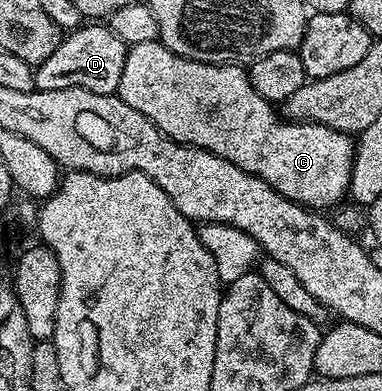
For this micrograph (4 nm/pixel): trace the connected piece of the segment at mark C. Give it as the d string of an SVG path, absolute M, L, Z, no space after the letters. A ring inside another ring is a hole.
M159 40L138 43L131 46L126 55L118 96L134 107L134 111L146 115L146 119L153 121L172 140L182 145L193 145L196 149L205 149L242 167L242 171L261 177L270 188L309 210L328 211L331 205L339 206L339 201L349 196L352 164L356 158L353 138L309 120L295 123L280 121L281 114L277 106L254 91L247 68L239 64L211 65L188 59L176 55L161 45Z

